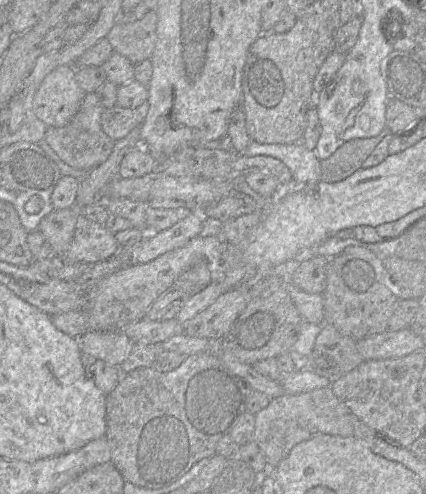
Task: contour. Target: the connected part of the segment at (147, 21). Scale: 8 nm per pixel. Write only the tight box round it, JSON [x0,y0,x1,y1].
[107,10,157,65]

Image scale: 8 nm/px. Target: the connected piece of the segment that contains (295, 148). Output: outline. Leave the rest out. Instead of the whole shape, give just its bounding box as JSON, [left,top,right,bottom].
[245,141,321,185]

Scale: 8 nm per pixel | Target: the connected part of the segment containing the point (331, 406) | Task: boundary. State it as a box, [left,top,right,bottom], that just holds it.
[253,387,358,468]

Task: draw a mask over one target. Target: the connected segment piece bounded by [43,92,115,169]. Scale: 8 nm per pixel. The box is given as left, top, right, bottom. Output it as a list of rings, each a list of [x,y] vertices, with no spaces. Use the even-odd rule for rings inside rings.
[[[86,93],[70,122],[63,127],[48,127],[43,139],[69,166],[75,169],[93,169],[108,159],[115,143],[102,129],[103,110],[96,93]]]

